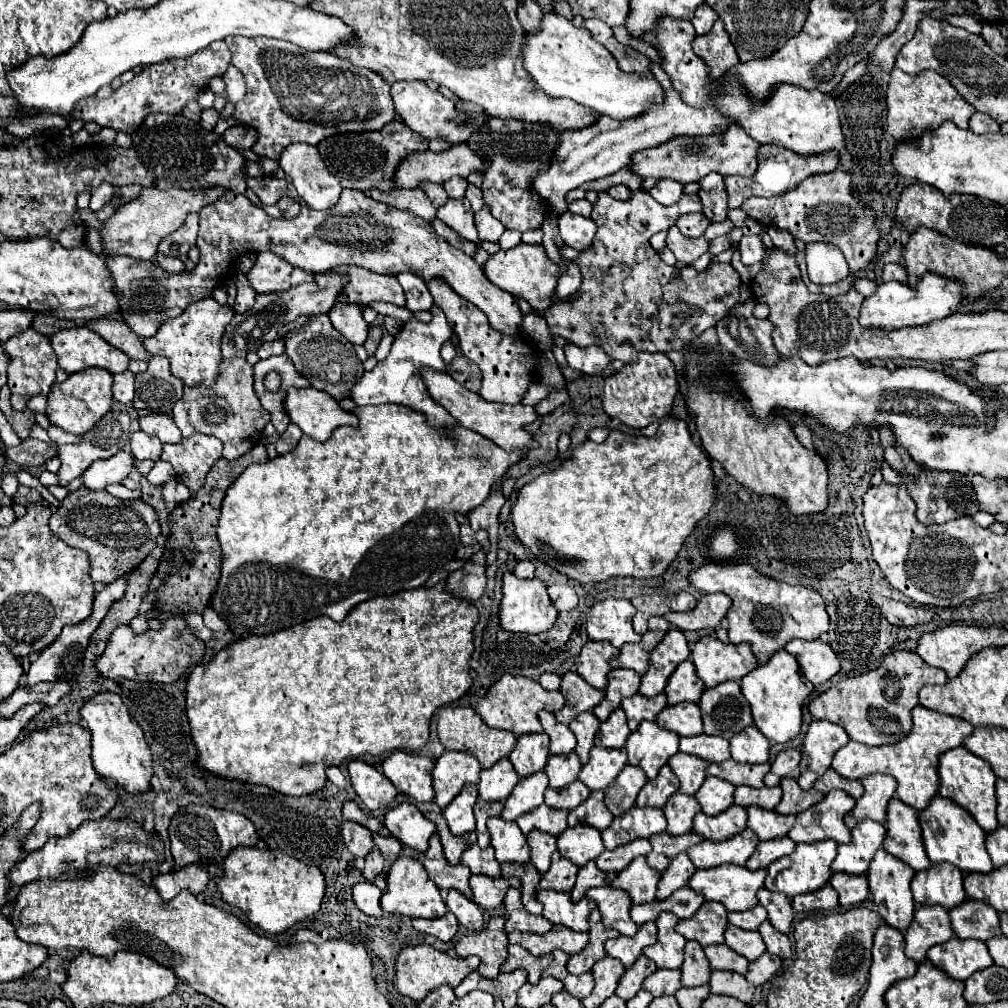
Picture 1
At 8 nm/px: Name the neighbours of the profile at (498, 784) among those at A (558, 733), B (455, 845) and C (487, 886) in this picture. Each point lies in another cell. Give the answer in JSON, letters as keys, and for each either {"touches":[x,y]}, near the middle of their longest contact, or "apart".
{"A":"apart","B":"apart","C":"apart"}

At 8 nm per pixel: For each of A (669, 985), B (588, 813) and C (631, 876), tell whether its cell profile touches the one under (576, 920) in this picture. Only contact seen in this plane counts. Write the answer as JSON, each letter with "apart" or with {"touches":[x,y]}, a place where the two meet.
{"A":"apart","B":"apart","C":"apart"}

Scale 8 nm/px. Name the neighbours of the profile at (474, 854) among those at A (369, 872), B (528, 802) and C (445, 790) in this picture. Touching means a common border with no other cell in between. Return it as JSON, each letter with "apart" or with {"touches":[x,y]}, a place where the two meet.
{"A":"apart","B":"apart","C":"apart"}

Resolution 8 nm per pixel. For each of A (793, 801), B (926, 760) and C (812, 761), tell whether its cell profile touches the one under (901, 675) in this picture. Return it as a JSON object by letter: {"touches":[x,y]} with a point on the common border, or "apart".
{"A":"apart","B":{"touches":[893,743]},"C":{"touches":[835,724]}}

